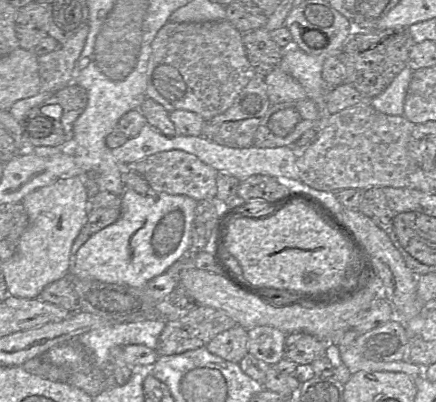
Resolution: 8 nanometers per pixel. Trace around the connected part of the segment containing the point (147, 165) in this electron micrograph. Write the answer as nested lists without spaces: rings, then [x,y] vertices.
[[[182,150],[163,151],[128,165],[148,182],[152,193],[184,195],[197,202],[216,199],[219,172],[193,154]]]

